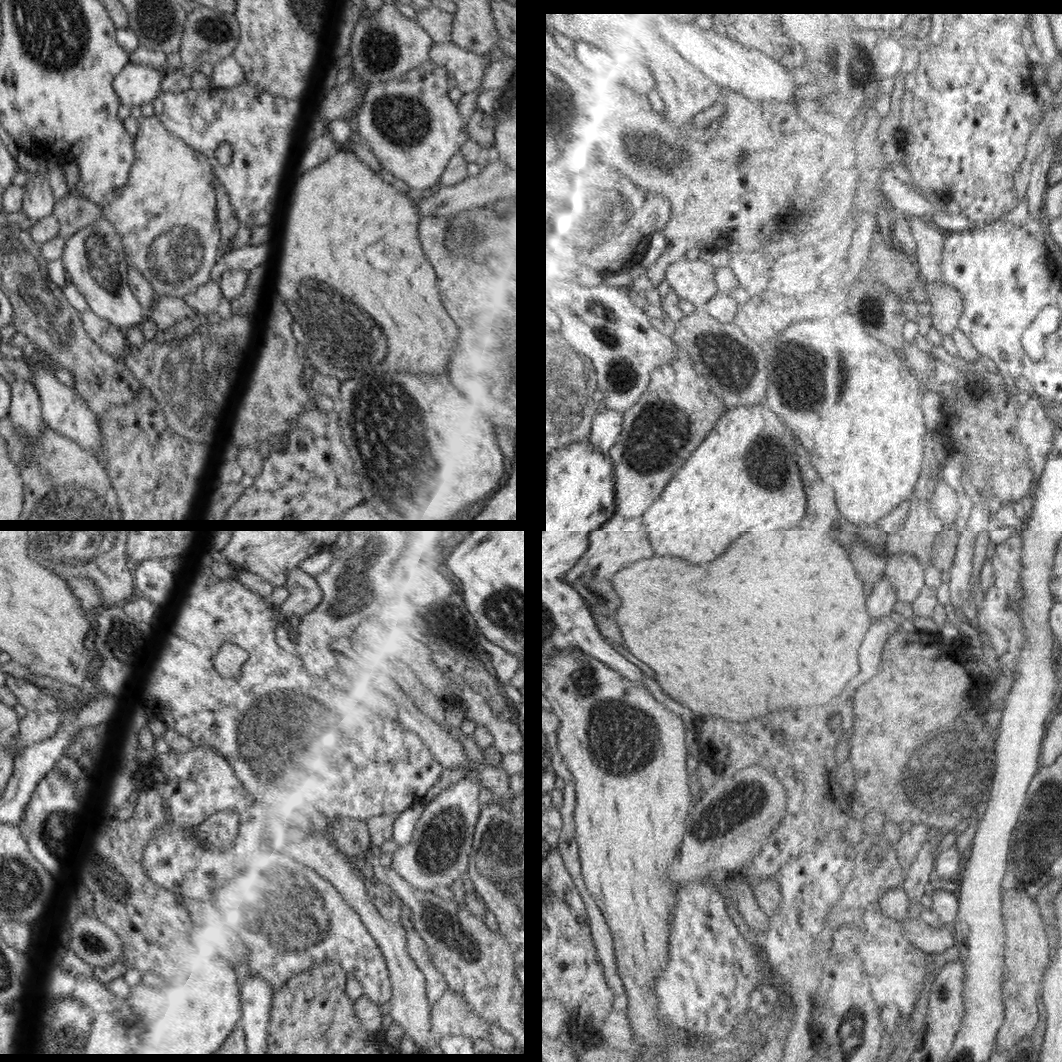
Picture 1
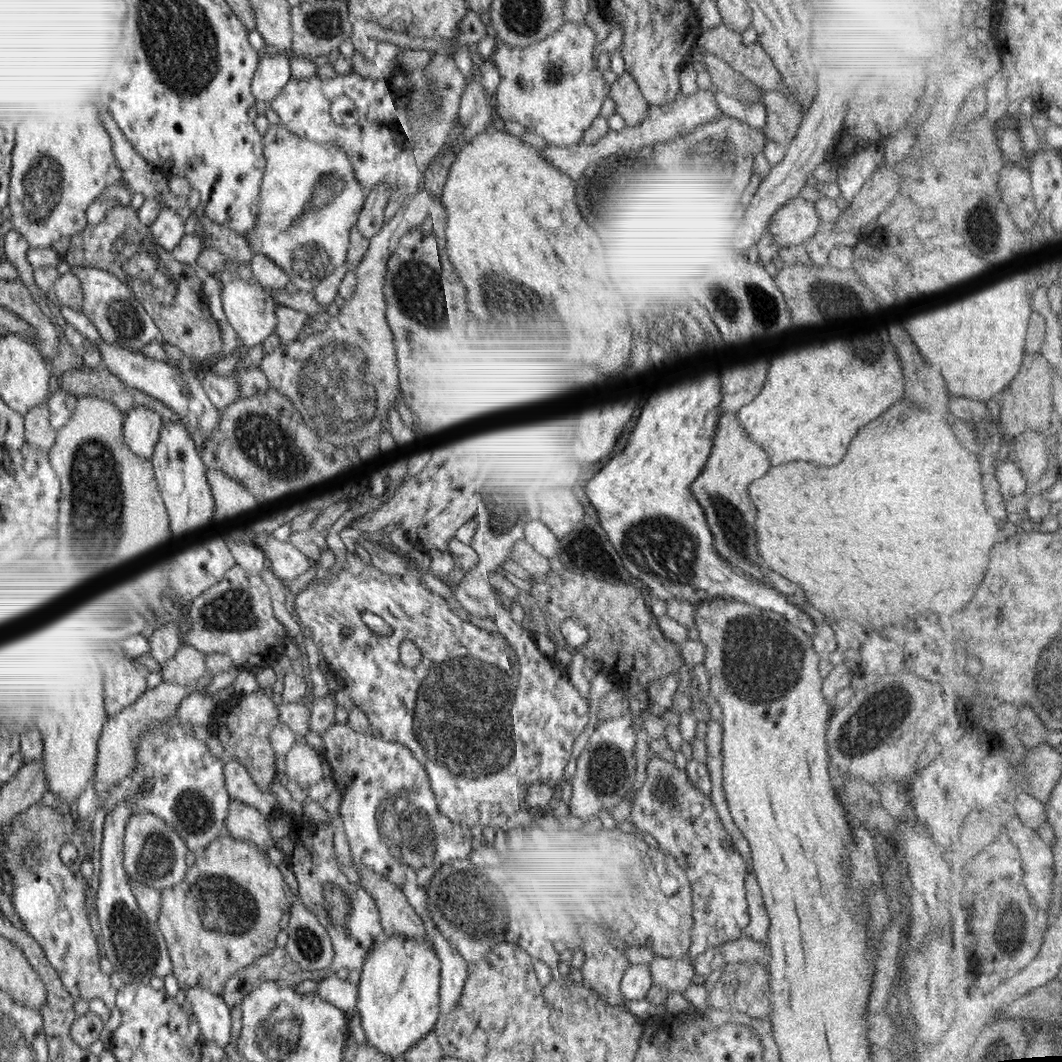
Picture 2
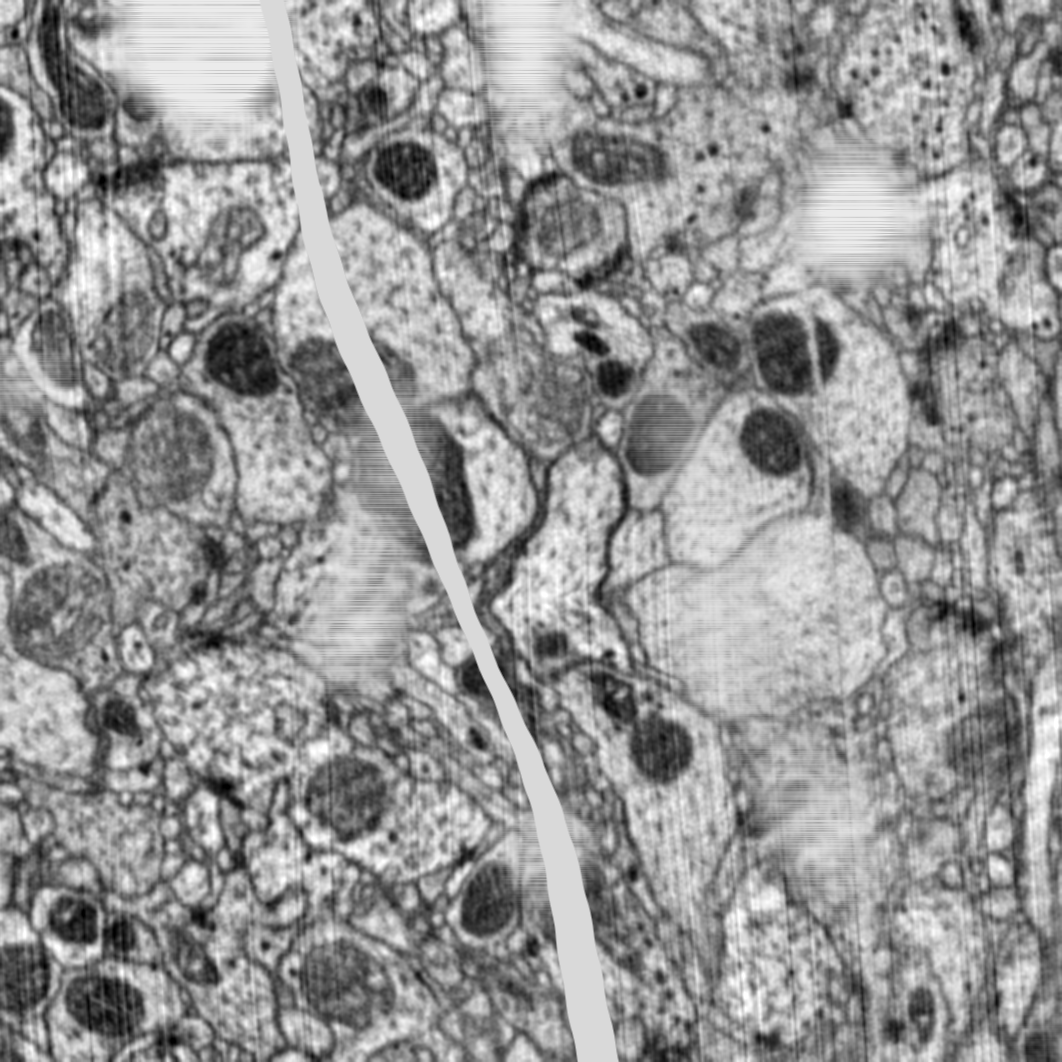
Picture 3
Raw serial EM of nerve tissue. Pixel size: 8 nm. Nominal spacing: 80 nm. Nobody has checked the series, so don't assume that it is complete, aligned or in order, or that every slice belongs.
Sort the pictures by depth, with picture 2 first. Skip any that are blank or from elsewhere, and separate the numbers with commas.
2, 1, 3

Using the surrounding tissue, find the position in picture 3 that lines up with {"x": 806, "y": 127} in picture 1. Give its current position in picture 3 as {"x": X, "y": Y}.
{"x": 744, "y": 109}

